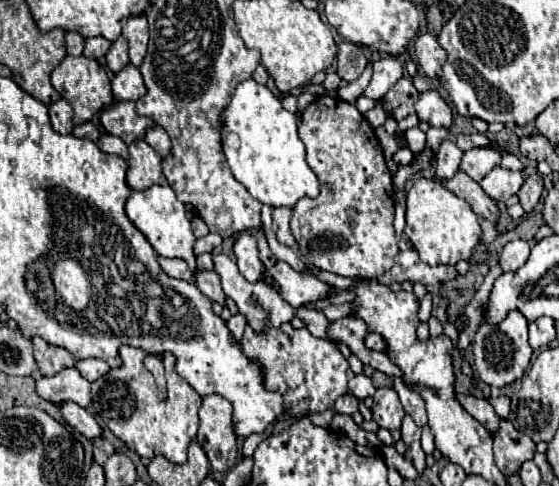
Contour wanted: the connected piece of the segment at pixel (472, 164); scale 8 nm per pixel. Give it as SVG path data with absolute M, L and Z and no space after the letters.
M491 146L471 148L471 150L463 152L459 170L463 170L475 182L481 182L485 178L485 174L489 174L499 162L501 162L501 154Z

